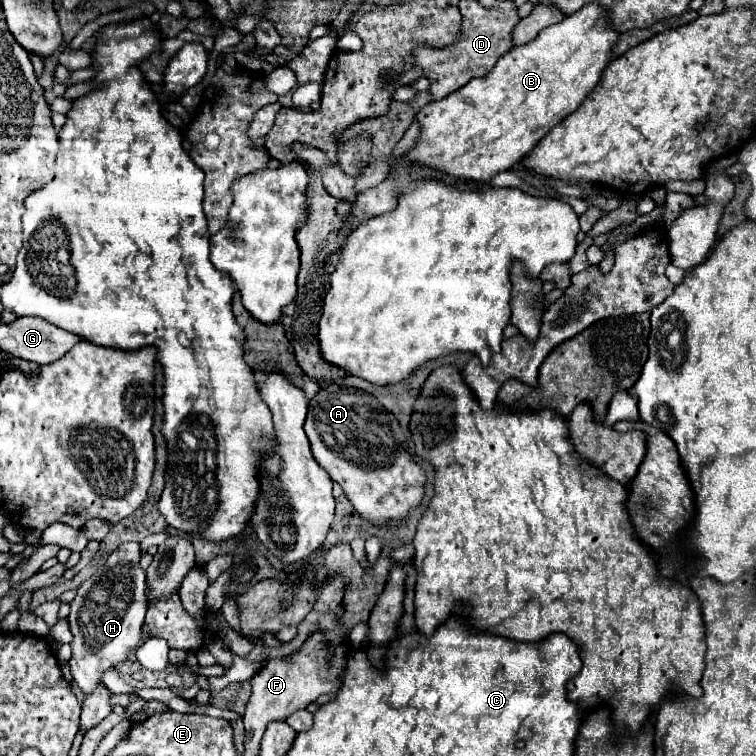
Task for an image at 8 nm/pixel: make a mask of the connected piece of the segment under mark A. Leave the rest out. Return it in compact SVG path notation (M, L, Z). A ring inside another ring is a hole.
M332 382L320 388L320 392L310 400L304 430L312 444L312 454L316 462L330 474L334 482L338 482L344 488L344 494L348 496L352 506L370 524L390 526L396 520L402 520L410 512L410 508L420 504L426 476L422 468L406 454L398 420L388 410L384 410L374 396Z

